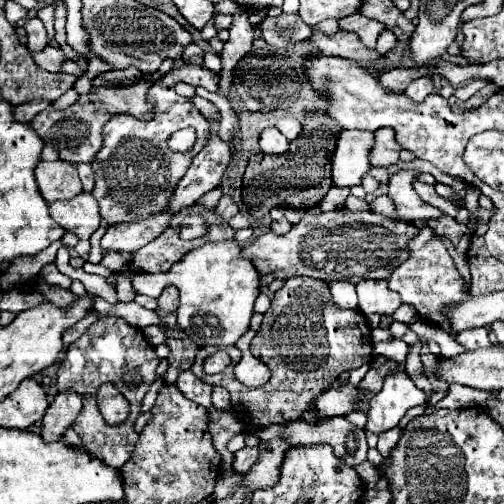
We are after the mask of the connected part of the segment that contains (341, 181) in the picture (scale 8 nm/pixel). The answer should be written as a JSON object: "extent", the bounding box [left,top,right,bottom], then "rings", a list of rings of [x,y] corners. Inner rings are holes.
{"extent":[332,129,374,187],"rings":[[[342,129],[336,137],[336,149],[332,155],[332,181],[336,187],[360,185],[370,161],[368,151],[374,135],[368,131]]]}

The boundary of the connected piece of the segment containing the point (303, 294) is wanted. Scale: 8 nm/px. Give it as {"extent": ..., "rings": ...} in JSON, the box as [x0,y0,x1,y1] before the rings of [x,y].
{"extent":[190,277,372,427],"rings":[[[290,277],[284,287],[274,293],[270,309],[264,313],[264,323],[250,343],[250,351],[272,371],[266,385],[246,389],[234,377],[234,365],[240,359],[236,347],[228,347],[232,365],[218,375],[204,375],[200,369],[200,355],[190,367],[200,379],[210,385],[222,385],[232,395],[232,413],[244,425],[266,427],[270,423],[298,421],[306,413],[316,397],[330,389],[344,371],[352,371],[372,361],[372,337],[366,317],[358,309],[338,309],[334,305],[328,283],[322,279]]]}

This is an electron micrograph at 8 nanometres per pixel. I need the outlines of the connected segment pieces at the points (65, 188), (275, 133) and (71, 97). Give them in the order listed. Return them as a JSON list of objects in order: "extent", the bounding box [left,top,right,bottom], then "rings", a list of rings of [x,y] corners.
[{"extent":[36,159,82,203],"rings":[[[60,159],[40,161],[36,167],[36,183],[40,187],[42,197],[48,203],[70,199],[82,191],[76,165],[60,161]]]},{"extent":[260,127,288,155],"rings":[[[266,127],[260,135],[260,149],[268,155],[282,155],[288,151],[288,139],[276,127]]]},{"extent":[48,91,80,109],"rings":[[[66,91],[58,101],[52,101],[48,107],[50,109],[68,109],[68,107],[72,107],[72,103],[76,103],[78,97],[80,95],[76,91]]]}]

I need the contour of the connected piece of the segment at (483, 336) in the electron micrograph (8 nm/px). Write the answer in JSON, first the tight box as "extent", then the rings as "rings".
{"extent":[456,327,492,349],"rings":[[[474,327],[474,329],[468,329],[468,331],[462,331],[458,333],[456,341],[460,345],[464,345],[466,349],[478,349],[478,347],[488,347],[492,345],[490,339],[488,339],[488,331],[484,327]]]}

